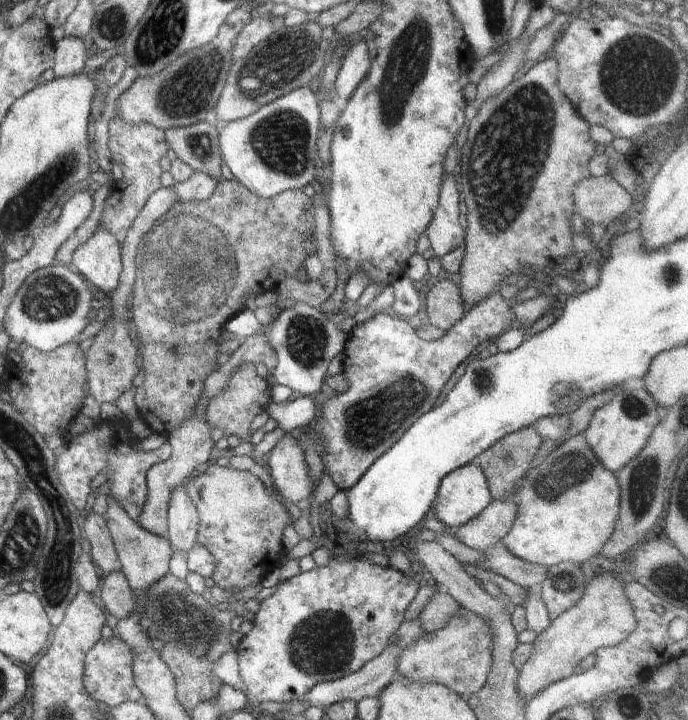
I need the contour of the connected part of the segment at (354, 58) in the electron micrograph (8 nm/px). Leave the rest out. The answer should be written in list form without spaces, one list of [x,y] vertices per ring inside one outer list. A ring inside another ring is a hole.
[[[364,40],[356,42],[343,57],[336,78],[336,94],[340,98],[349,99],[366,78],[370,70],[370,54]]]

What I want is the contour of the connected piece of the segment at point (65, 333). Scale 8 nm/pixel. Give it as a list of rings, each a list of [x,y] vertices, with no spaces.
[[[52,264],[26,277],[9,302],[3,328],[11,340],[41,351],[53,351],[63,344],[72,343],[88,326],[93,316],[92,300],[90,281],[87,282],[71,266]]]

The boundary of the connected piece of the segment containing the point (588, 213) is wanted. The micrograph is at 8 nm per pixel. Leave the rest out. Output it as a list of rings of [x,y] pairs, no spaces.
[[[610,174],[590,176],[574,186],[574,212],[581,216],[586,226],[613,224],[614,218],[635,208],[638,195],[624,190]]]

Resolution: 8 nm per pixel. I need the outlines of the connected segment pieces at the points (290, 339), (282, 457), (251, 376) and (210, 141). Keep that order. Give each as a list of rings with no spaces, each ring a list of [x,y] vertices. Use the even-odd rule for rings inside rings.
[[[304,302],[296,304],[276,317],[272,326],[268,326],[268,342],[277,354],[277,364],[272,378],[277,384],[292,388],[294,395],[314,397],[324,389],[324,378],[330,361],[345,349],[350,334],[342,331],[328,319],[328,314],[320,308],[308,306]]]
[[[284,434],[271,450],[268,471],[282,499],[290,498],[294,502],[310,499],[318,484],[308,476],[302,450],[291,434]]]
[[[244,362],[232,372],[228,388],[220,396],[209,400],[204,416],[206,416],[211,430],[219,428],[224,432],[224,436],[234,434],[234,436],[239,436],[241,441],[246,441],[252,434],[251,422],[262,410],[267,410],[270,402],[268,380],[258,376],[256,365]]]
[[[198,122],[186,128],[165,131],[167,144],[182,160],[196,172],[204,172],[216,180],[222,179],[218,131],[212,122]]]

